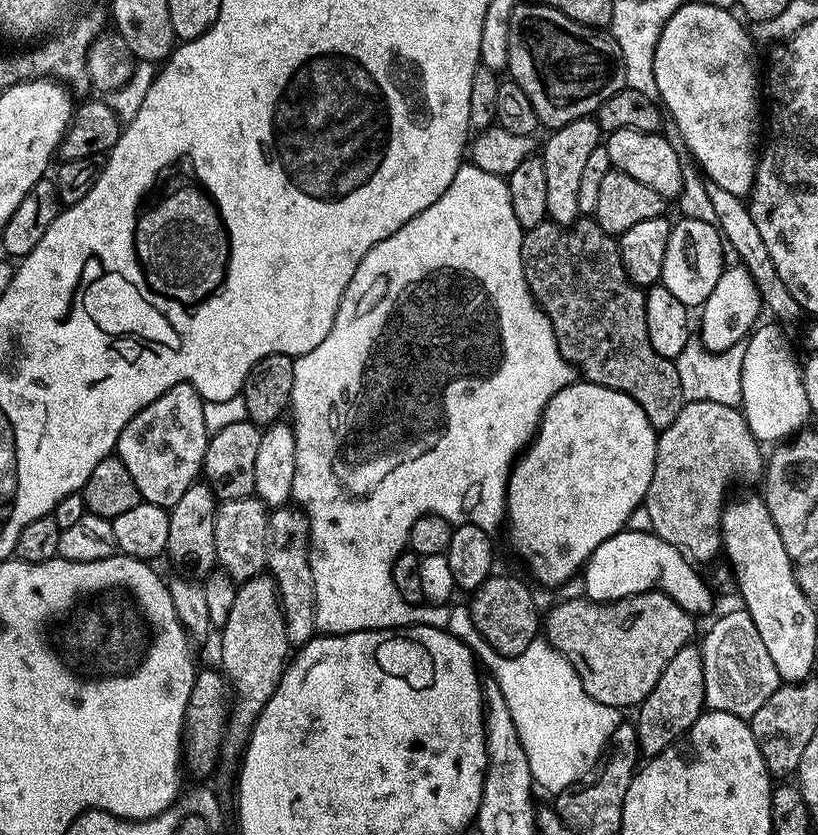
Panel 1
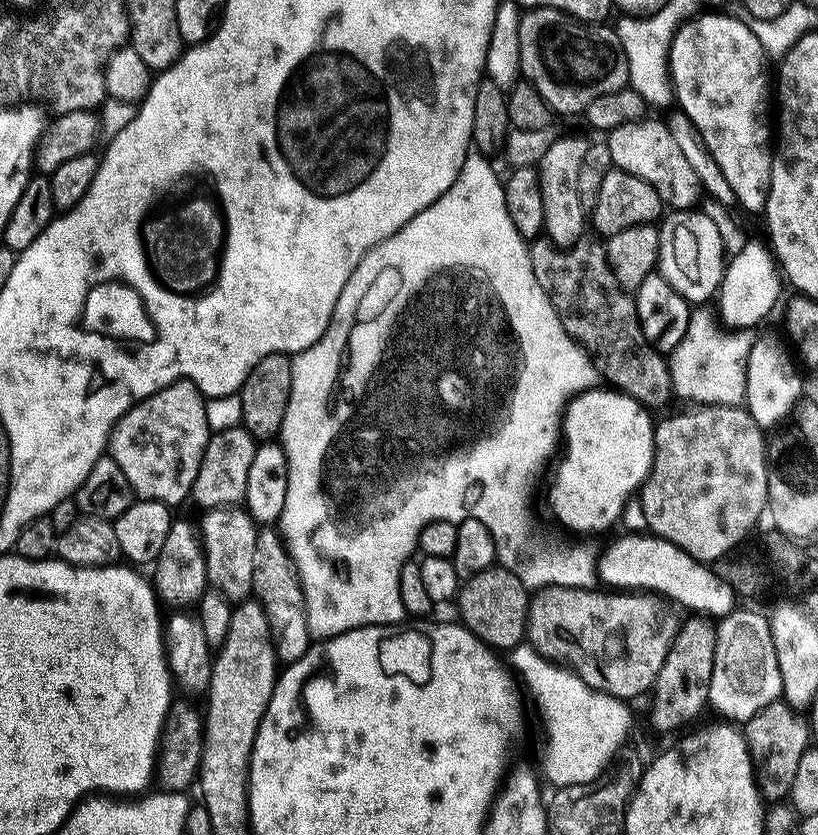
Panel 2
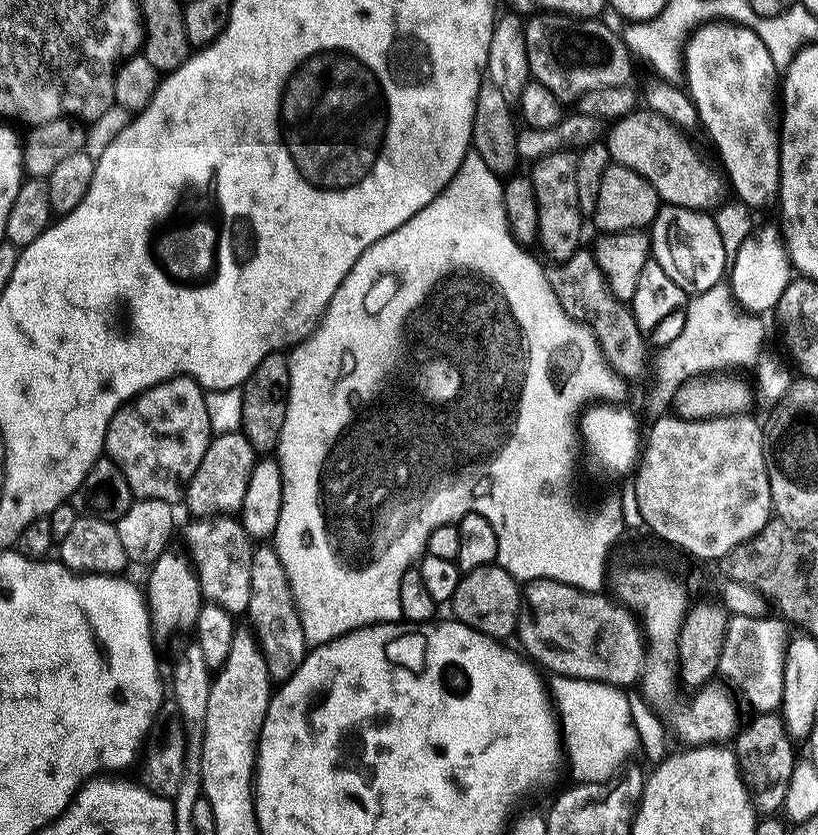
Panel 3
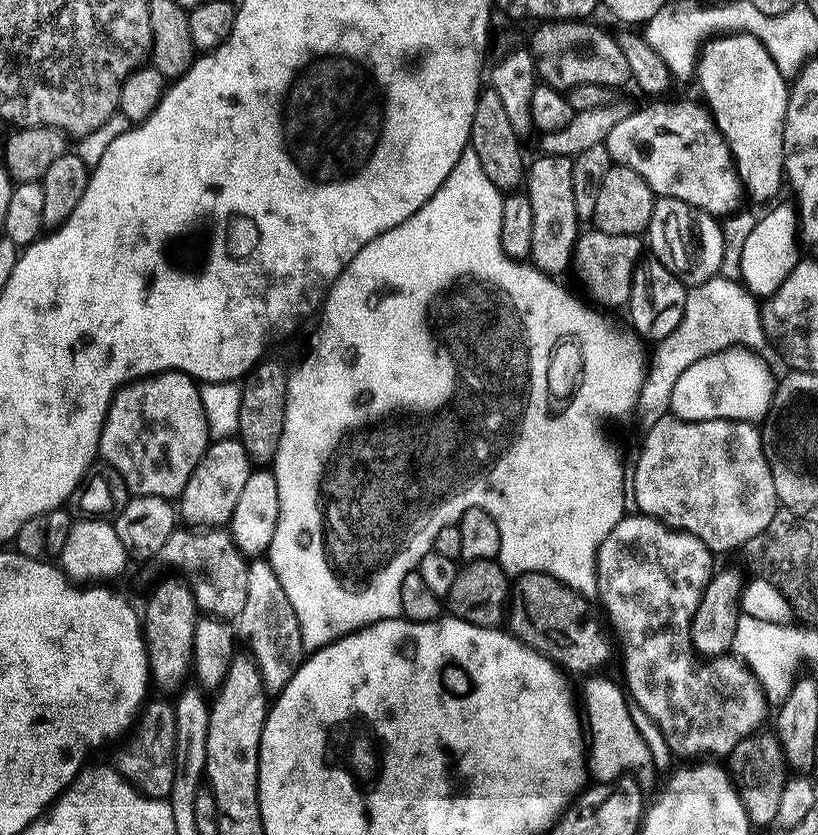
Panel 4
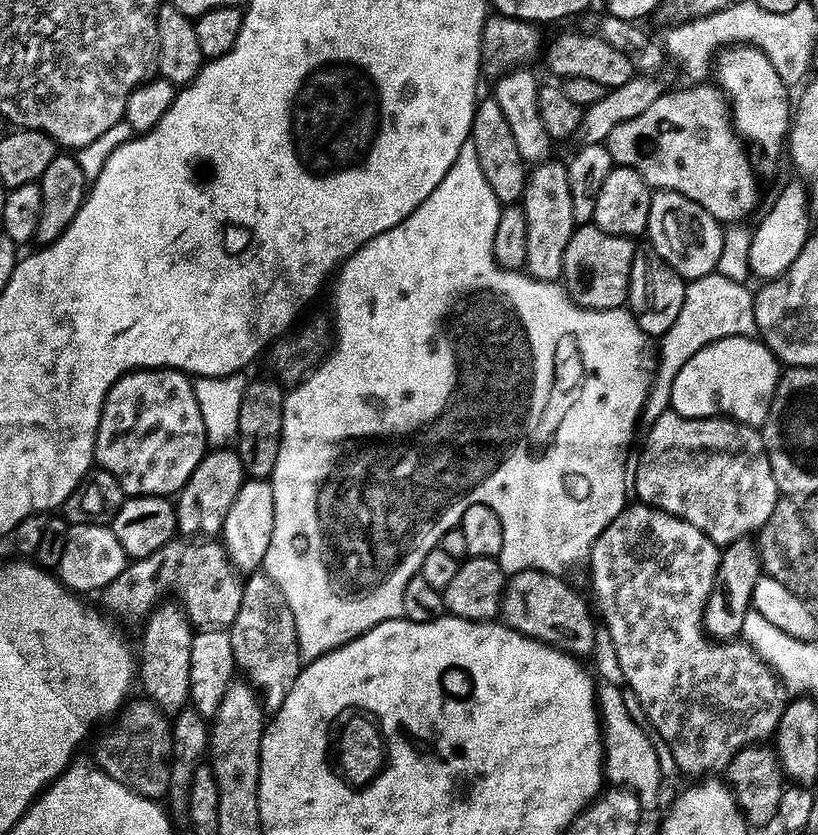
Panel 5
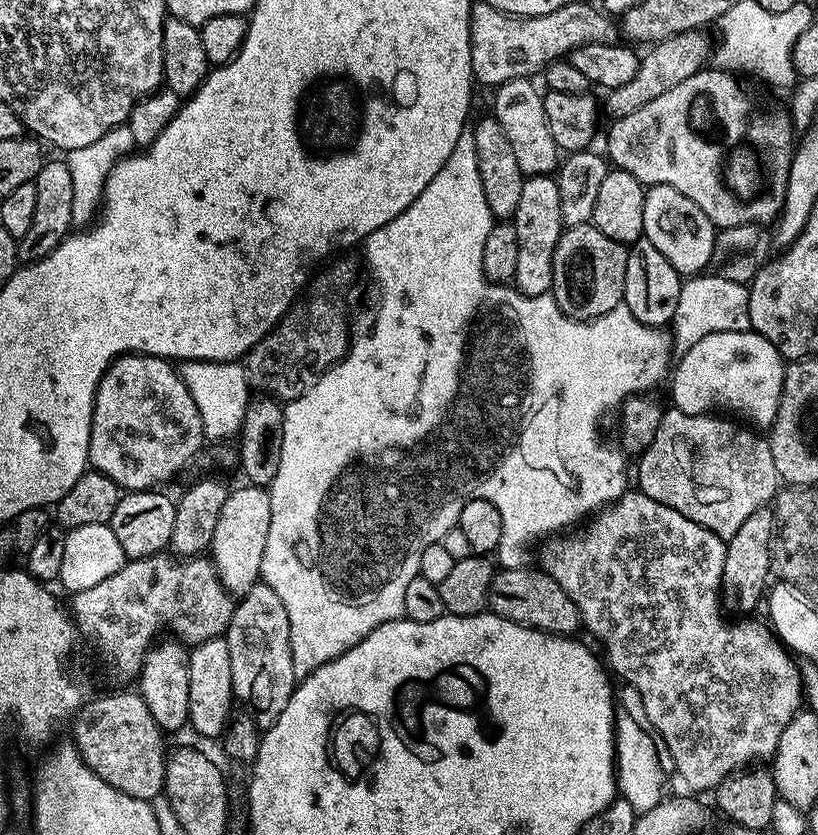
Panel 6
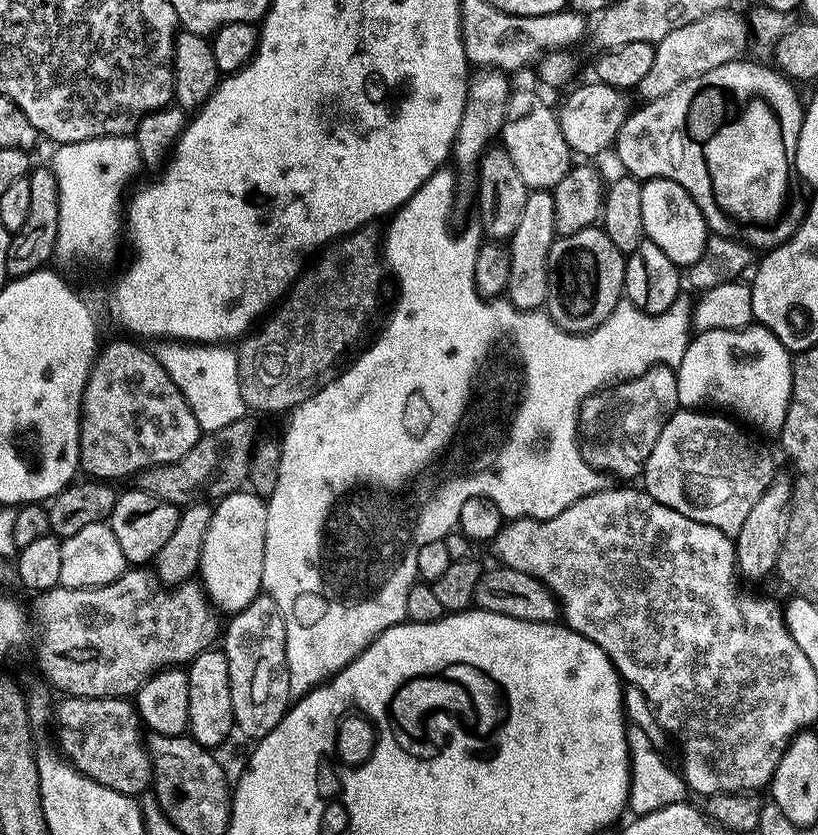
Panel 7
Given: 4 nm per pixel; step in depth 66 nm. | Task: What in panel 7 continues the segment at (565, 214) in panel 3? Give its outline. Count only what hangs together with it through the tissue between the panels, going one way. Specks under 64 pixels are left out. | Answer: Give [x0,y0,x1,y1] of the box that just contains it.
[506,190,555,312]

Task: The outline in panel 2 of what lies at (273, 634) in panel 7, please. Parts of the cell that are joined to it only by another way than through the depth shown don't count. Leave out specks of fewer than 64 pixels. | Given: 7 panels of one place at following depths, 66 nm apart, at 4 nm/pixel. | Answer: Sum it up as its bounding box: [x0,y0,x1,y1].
[252,527,314,665]

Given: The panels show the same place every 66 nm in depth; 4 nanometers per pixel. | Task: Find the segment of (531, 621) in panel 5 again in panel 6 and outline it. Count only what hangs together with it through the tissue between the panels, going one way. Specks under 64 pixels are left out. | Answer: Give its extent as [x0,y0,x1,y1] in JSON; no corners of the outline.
[487,566,581,636]

